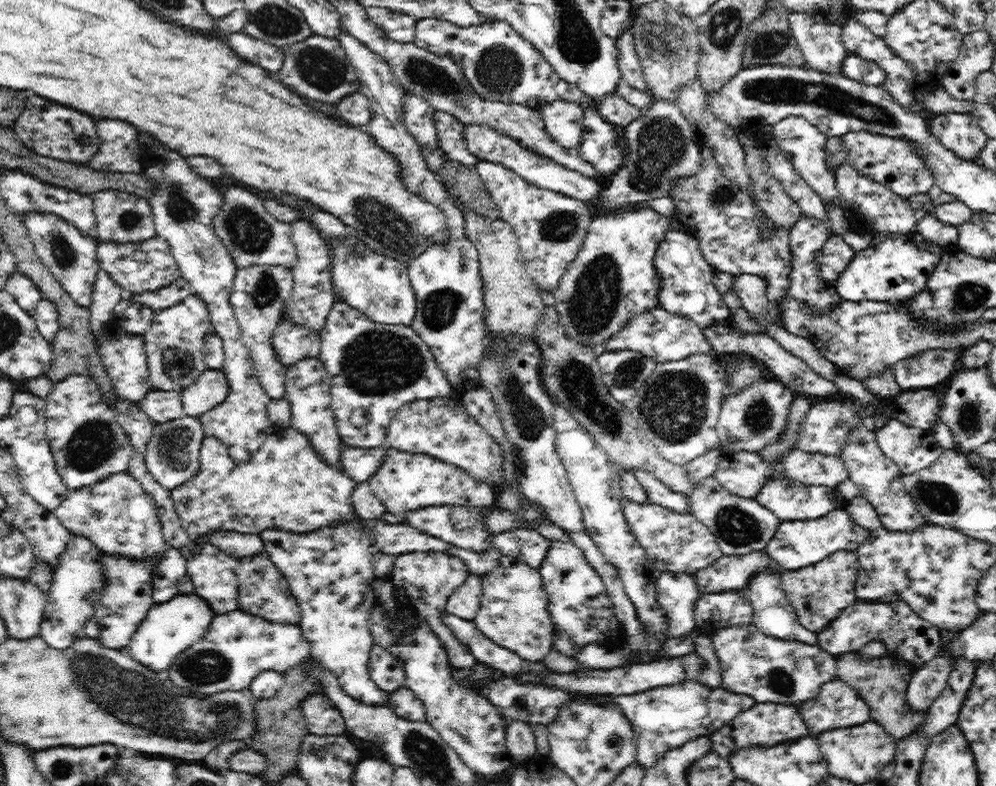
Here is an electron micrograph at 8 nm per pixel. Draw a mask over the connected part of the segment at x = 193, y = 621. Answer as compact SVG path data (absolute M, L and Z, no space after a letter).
M196 593L178 594L168 602L154 604L149 608L146 618L131 636L124 650L146 668L154 672L166 672L181 652L188 650L208 632L214 618L215 612L211 611L211 605L202 596Z

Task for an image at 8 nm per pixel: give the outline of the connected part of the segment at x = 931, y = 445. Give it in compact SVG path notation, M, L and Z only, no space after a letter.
M895 418L873 432L882 452L898 465L903 475L928 468L944 452L931 430L906 426Z

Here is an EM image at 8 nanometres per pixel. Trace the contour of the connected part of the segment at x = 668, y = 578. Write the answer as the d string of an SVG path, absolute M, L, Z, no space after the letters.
M659 572L656 602L668 619L668 637L689 635L695 628L694 604L703 592L694 576L688 573Z

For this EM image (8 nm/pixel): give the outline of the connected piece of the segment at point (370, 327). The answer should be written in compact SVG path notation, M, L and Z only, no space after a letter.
M338 300L319 337L319 359L324 363L331 384L331 409L346 447L385 446L391 418L404 404L452 396L452 386L436 364L431 349L410 326L377 324Z

